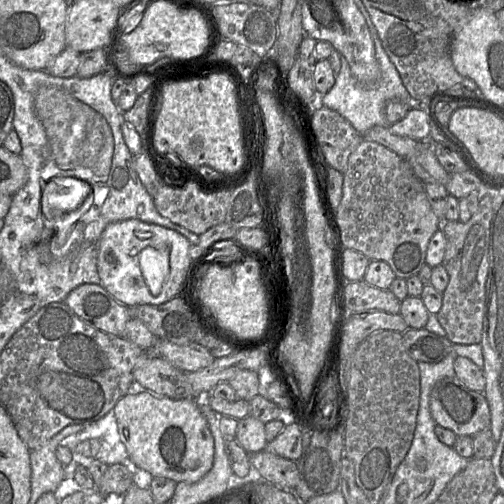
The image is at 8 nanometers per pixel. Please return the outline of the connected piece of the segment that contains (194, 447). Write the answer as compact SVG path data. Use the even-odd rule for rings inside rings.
M149 391L129 392L113 408L118 432L129 462L152 477L195 483L212 468L215 443L208 422L195 398L169 398Z

